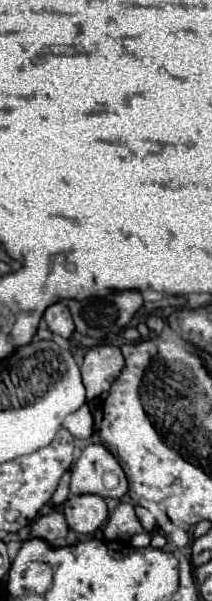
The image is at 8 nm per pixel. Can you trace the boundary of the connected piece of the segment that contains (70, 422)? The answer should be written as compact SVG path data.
M82 405L78 411L70 413L62 421L62 427L66 427L74 437L80 437L80 439L90 437L92 431L94 431L94 421L92 421L92 415L90 415L88 405Z

